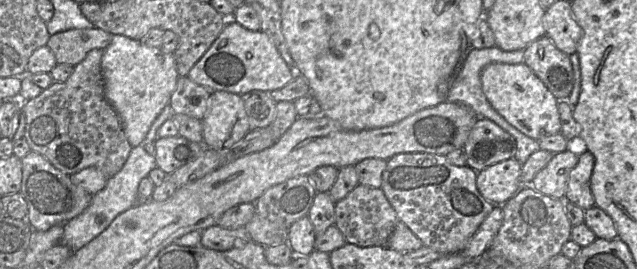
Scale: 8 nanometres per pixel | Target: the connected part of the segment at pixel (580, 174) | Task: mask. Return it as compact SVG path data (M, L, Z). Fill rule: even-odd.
M585 146L578 150L578 161L569 174L565 197L585 211L595 206L590 186L594 157Z

